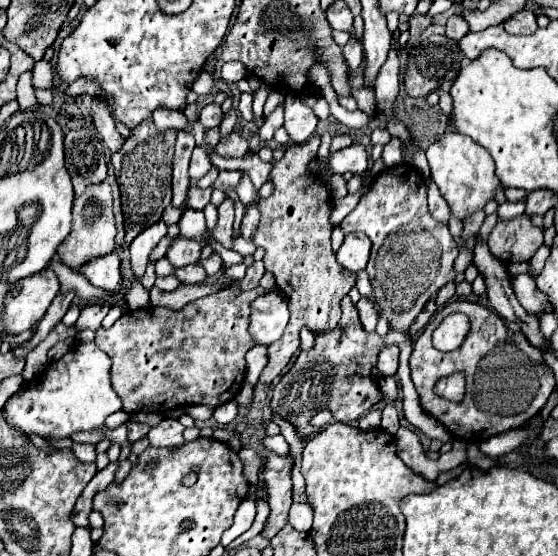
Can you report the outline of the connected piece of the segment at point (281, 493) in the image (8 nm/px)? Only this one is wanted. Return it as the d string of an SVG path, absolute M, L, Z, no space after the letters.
M271 452L265 458L265 466L263 466L263 480L269 492L269 506L271 506L271 514L261 530L261 536L271 539L275 536L287 522L287 512L291 506L291 458L281 458L275 452Z

